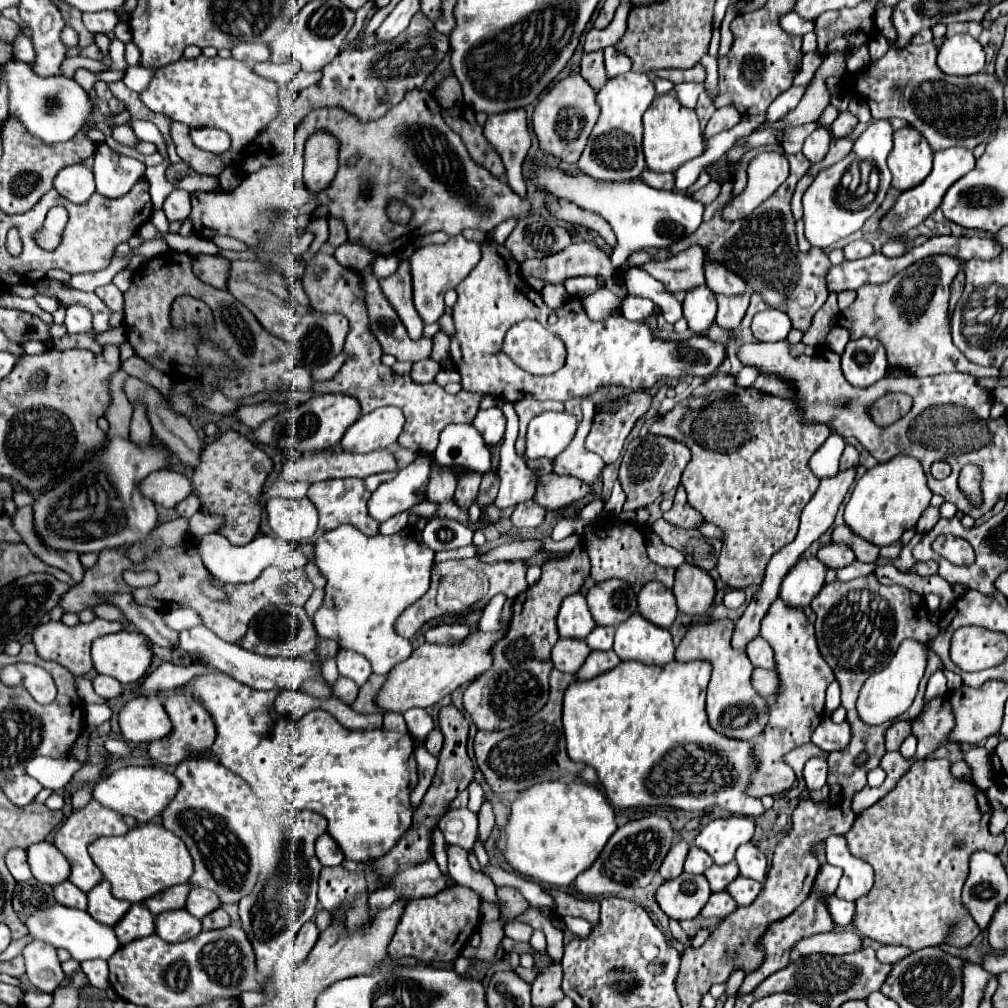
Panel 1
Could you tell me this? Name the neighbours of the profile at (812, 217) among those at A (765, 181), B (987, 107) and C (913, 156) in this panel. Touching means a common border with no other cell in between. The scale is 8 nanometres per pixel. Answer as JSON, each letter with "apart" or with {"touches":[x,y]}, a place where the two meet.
{"A":"apart","B":{"touches":[880,119]},"C":{"touches":[886,160]}}

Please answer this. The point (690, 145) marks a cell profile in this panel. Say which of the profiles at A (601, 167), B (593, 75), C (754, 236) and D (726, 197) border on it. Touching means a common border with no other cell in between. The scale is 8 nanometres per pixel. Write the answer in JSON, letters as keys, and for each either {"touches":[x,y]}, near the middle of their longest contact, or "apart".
{"A":{"touches":[643,131]},"B":"apart","C":"apart","D":"apart"}

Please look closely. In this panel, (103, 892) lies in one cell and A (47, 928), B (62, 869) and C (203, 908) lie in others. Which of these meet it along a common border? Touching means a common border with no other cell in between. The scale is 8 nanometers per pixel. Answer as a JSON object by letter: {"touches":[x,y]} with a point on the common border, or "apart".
{"A":{"touches":[98,921]},"B":"apart","C":"apart"}

